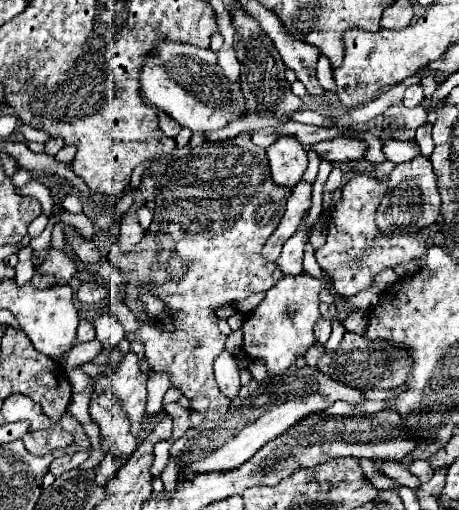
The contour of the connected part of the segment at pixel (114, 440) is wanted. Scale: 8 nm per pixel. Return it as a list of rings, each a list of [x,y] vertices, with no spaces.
[[[94,394],[90,402],[90,416],[98,422],[104,434],[104,454],[114,454],[118,460],[126,460],[130,452],[136,450],[138,440],[128,434],[130,422],[124,418],[124,410],[120,410],[120,398],[116,398],[116,394]]]

